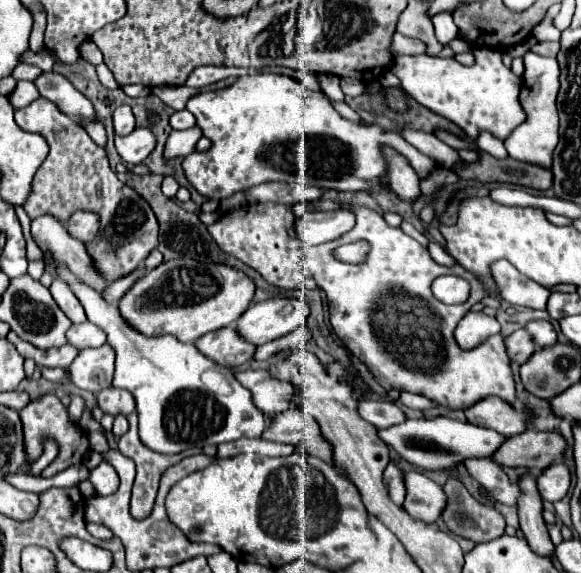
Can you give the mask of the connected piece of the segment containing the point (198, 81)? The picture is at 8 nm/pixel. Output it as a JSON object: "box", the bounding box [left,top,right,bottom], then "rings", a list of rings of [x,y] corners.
{"box":[186,65,248,89],"rings":[[[206,65],[206,67],[196,67],[196,71],[192,71],[192,75],[186,79],[186,87],[192,89],[202,89],[208,87],[220,79],[226,77],[240,77],[244,75],[248,69],[238,69],[238,67],[214,67],[214,65]]]}

